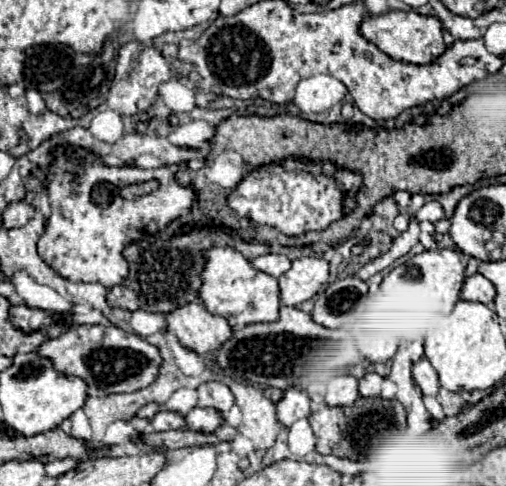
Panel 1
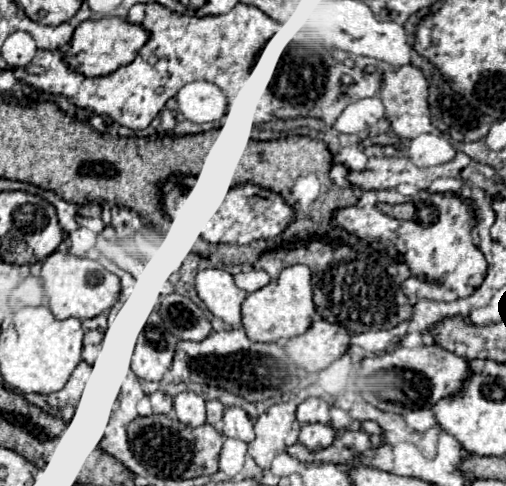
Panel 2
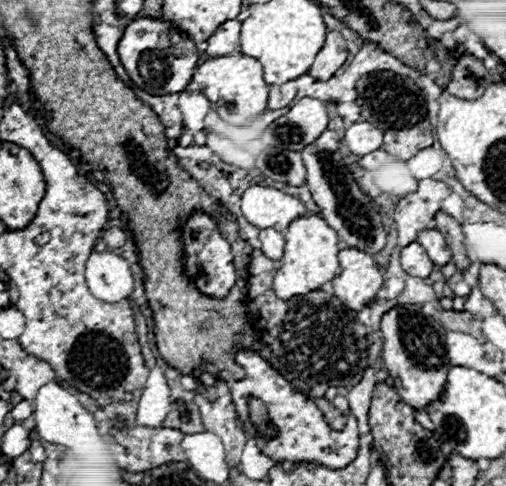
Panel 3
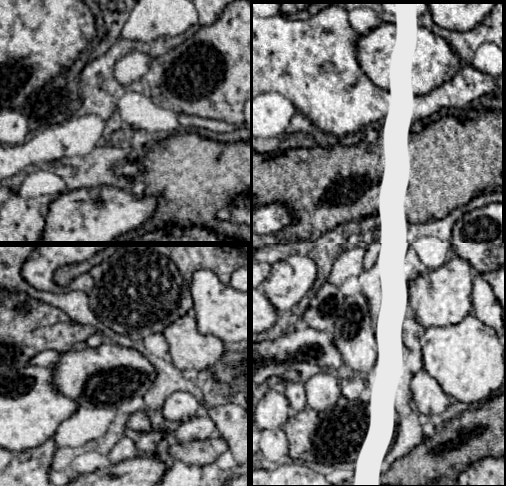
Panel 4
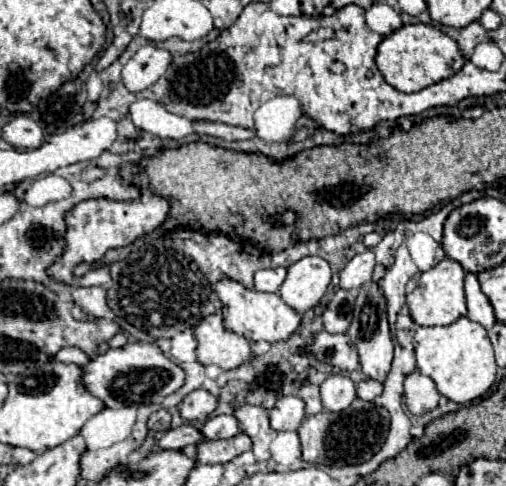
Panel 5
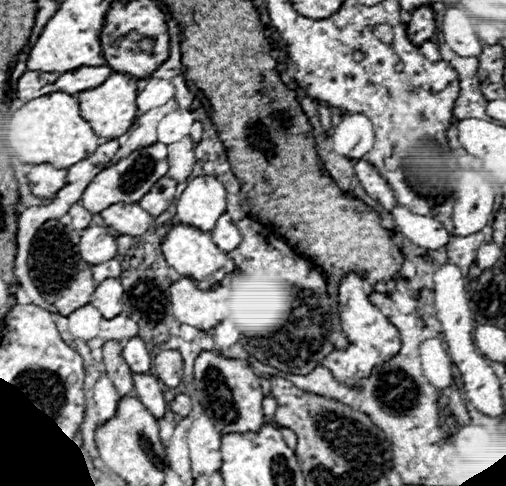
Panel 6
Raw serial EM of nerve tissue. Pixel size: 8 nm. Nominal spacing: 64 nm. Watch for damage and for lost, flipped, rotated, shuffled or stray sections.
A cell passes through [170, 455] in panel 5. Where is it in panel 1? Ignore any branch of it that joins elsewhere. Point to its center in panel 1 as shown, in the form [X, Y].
[99, 483]

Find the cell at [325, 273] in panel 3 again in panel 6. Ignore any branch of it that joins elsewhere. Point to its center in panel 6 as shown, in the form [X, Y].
[192, 253]

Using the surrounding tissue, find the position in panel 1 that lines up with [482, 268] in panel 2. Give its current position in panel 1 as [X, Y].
[45, 249]

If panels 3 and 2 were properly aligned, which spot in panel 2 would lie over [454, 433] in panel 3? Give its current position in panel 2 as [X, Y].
[491, 389]

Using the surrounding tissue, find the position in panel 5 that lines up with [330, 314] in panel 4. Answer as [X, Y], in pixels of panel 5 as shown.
[343, 317]

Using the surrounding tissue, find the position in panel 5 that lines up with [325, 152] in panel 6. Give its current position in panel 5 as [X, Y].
[275, 153]

